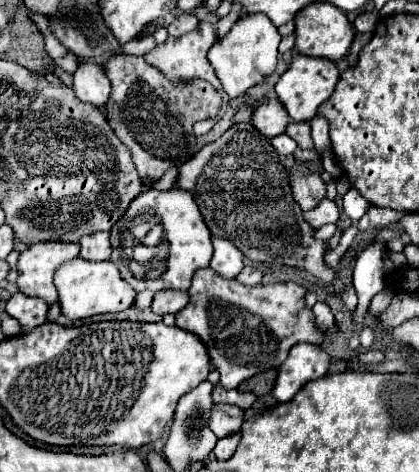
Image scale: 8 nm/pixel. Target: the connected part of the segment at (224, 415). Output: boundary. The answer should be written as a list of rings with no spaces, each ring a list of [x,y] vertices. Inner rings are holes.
[[[213,403],[207,427],[217,435],[217,439],[227,437],[231,433],[239,433],[241,423],[243,423],[243,409],[235,405]]]

